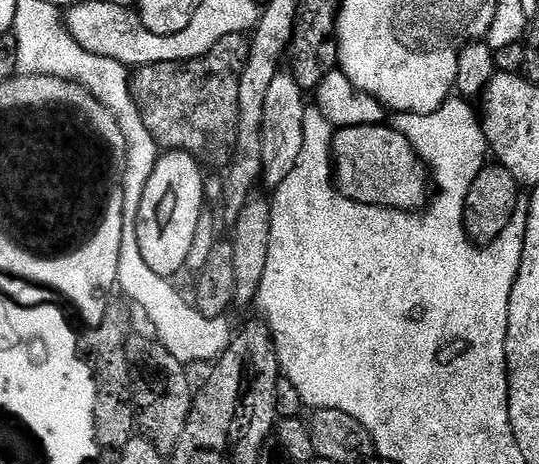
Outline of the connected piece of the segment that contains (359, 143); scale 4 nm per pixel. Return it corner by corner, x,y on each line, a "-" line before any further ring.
380,123
343,127
332,133
334,134
333,139
331,138
333,181
341,194
356,203
372,207
393,207
397,211
420,212
430,202
431,176
408,135
399,133
391,125

